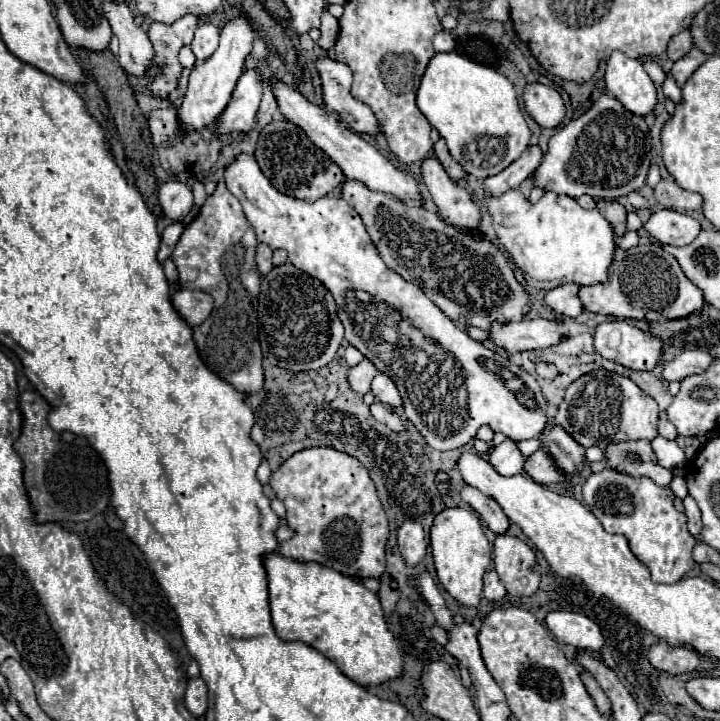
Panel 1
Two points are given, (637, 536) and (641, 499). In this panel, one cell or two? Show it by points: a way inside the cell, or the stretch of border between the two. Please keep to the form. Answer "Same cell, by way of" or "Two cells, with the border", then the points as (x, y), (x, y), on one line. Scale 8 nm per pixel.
Same cell, by way of (639, 518)

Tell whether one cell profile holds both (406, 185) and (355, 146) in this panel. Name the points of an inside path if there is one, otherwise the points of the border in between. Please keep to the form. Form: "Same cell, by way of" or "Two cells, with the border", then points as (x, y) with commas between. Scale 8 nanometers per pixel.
Same cell, by way of (377, 166)

